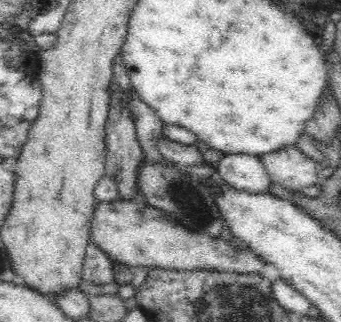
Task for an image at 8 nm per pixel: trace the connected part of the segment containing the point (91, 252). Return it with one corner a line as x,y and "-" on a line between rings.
93,241
87,245
81,277
83,281
94,285
114,282
110,256
105,254

